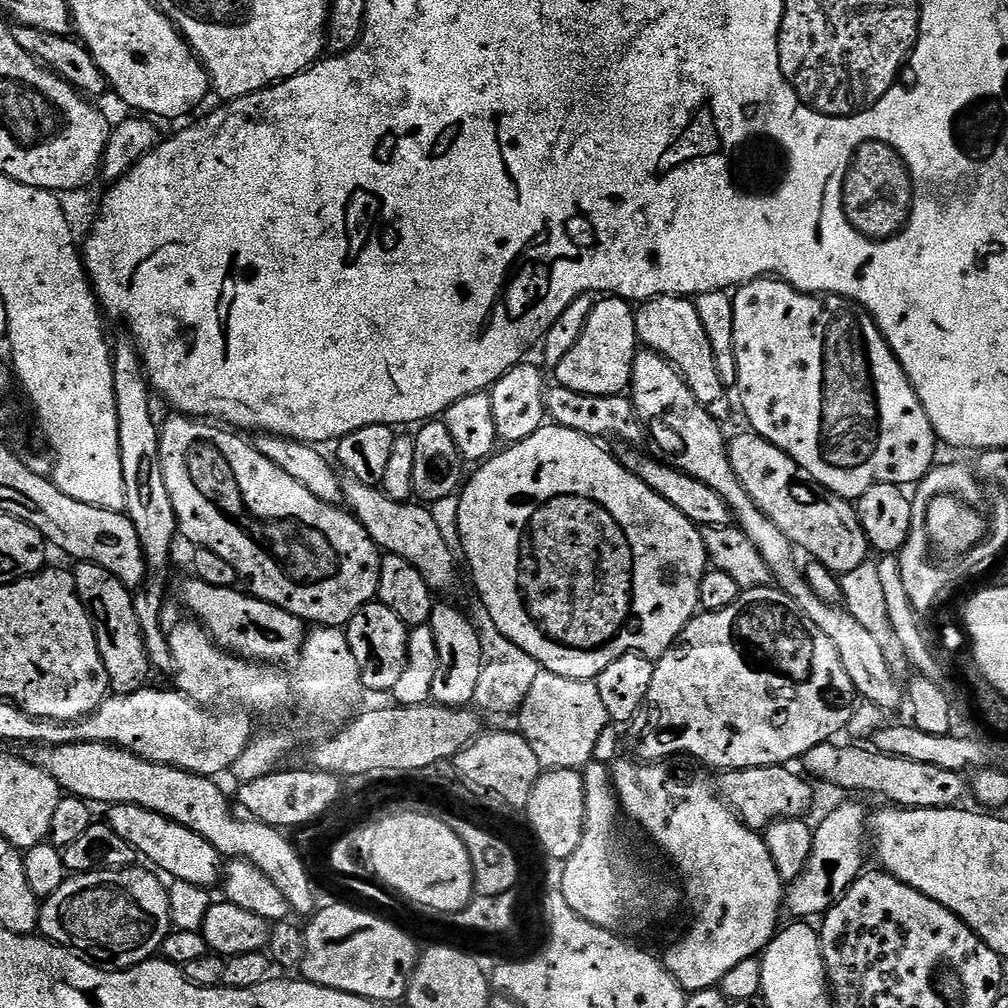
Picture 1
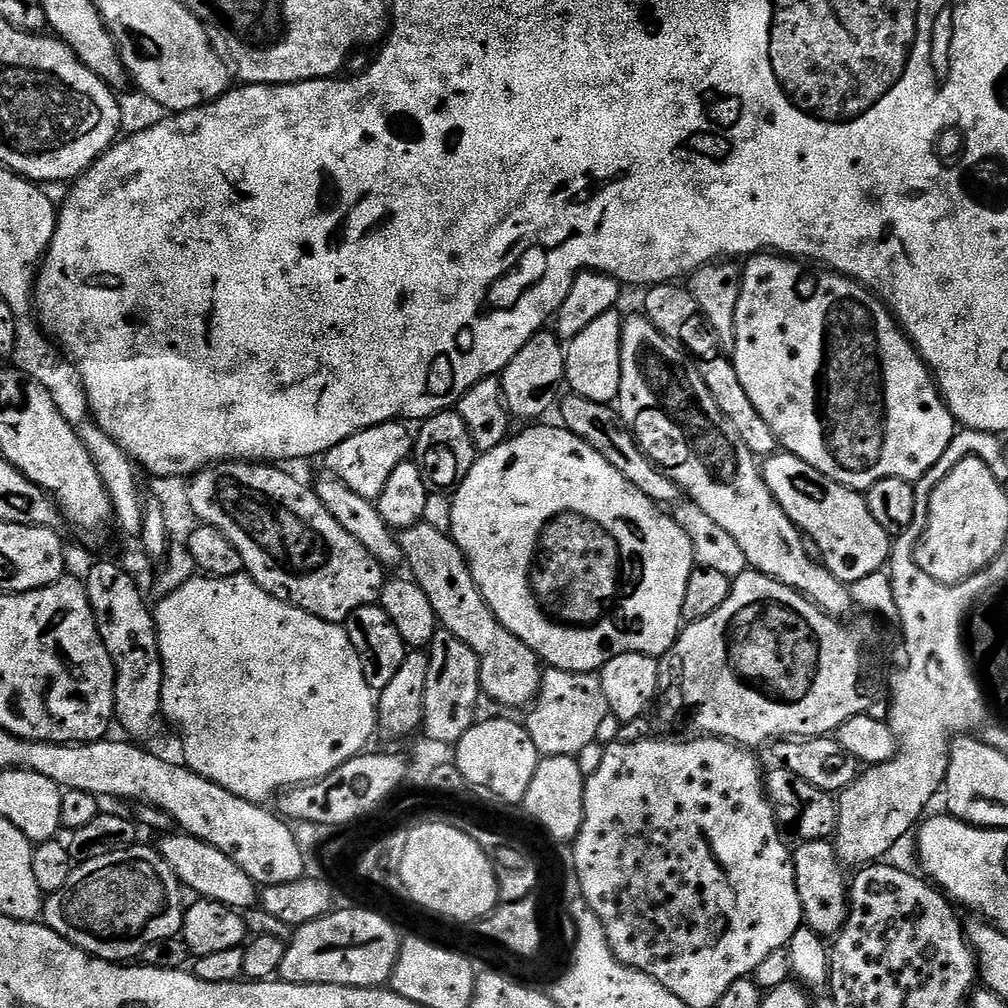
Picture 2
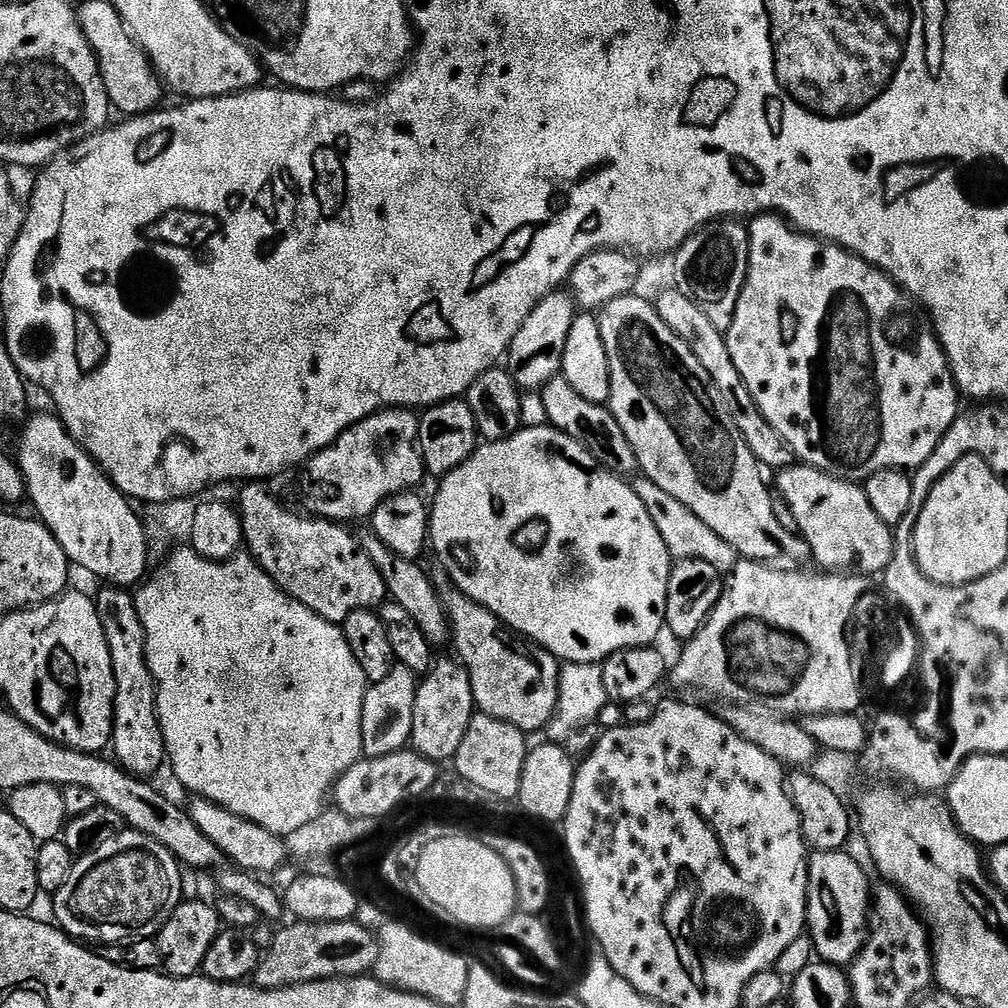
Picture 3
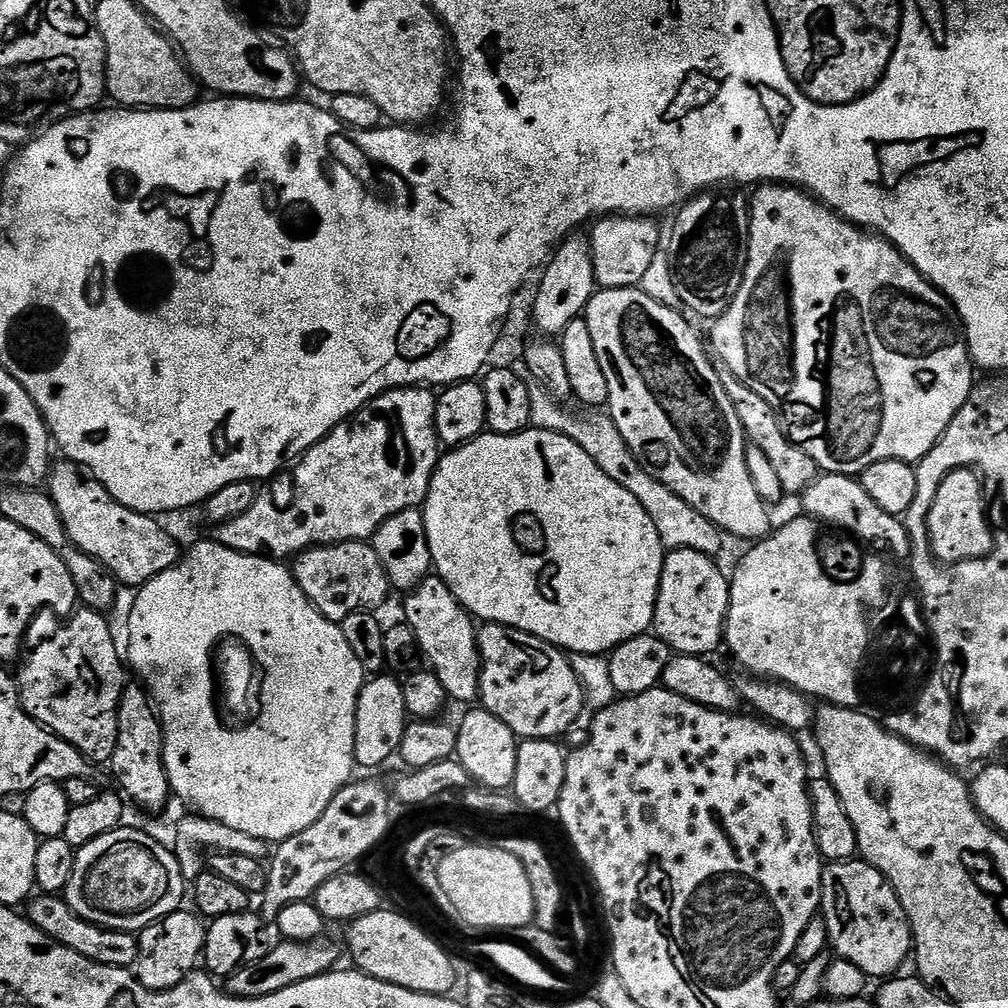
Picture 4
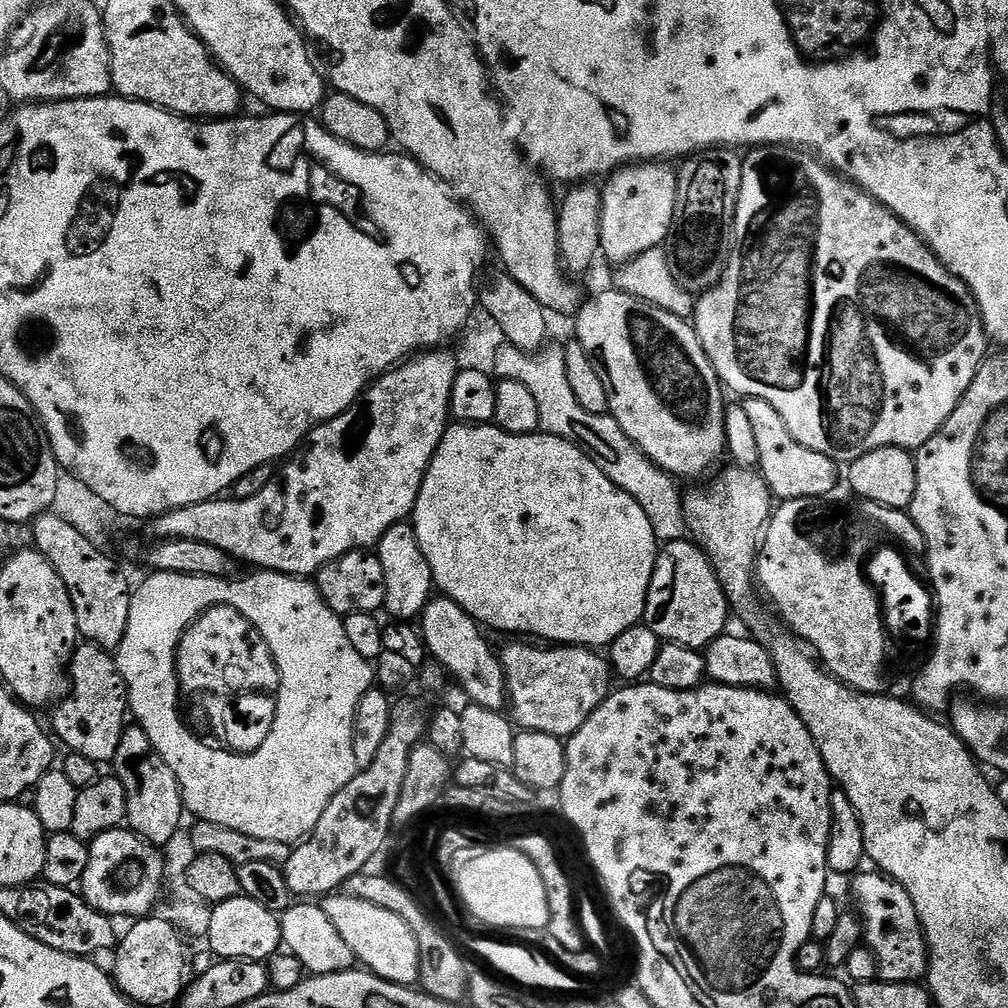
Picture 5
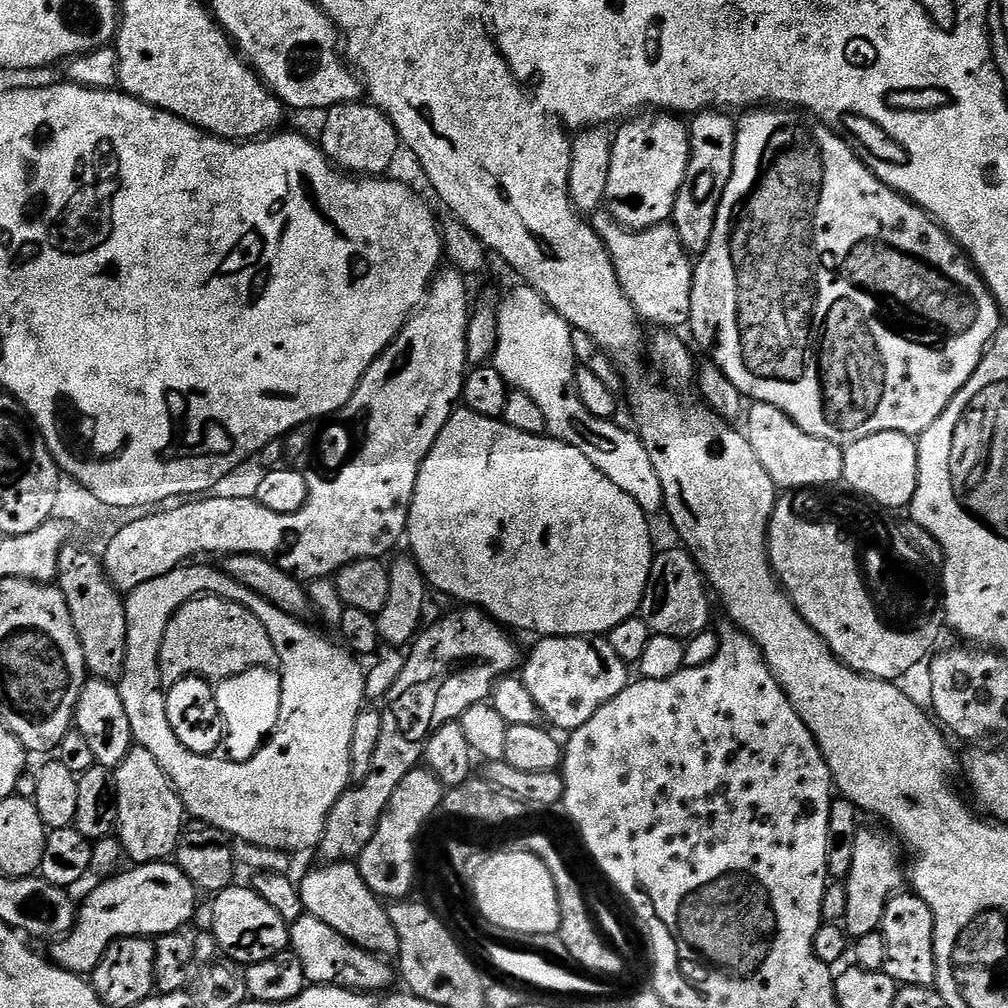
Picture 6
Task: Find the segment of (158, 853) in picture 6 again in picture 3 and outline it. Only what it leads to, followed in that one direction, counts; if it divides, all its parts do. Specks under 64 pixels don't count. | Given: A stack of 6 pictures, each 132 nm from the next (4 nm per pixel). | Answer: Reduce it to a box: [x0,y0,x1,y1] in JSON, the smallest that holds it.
[94,586,166,778]

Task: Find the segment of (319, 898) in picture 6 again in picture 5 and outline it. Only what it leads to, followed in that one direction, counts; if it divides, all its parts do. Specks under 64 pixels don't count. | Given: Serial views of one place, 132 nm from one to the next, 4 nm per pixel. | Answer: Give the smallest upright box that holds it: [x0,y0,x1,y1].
[322,894,419,986]

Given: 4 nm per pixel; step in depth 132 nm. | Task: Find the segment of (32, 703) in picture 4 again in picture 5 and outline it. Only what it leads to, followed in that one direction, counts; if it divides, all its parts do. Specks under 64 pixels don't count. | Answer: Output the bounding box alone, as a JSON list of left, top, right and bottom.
[51,643,130,765]

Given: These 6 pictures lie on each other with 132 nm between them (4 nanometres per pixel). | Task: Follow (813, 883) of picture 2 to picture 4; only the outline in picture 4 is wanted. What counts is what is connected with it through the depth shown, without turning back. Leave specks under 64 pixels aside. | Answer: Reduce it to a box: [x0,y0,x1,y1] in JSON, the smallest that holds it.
[820,858,914,978]

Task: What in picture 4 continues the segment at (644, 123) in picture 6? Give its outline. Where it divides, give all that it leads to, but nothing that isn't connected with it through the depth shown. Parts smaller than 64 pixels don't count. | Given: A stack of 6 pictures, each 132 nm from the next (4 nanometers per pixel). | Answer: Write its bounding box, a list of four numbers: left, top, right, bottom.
[591,216,662,288]

